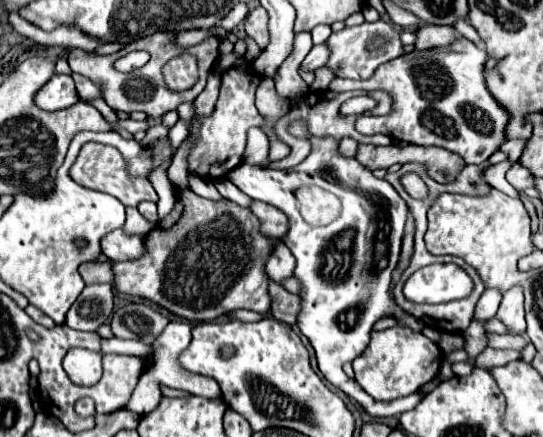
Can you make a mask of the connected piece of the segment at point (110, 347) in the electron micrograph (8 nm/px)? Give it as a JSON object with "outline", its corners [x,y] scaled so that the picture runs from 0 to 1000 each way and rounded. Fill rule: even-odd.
{"outline":[[[199,773],[188,778],[188,805],[206,805],[206,810],[239,810],[239,815],[269,815],[276,805],[276,792],[250,783],[250,778],[217,778],[217,773]]]}

